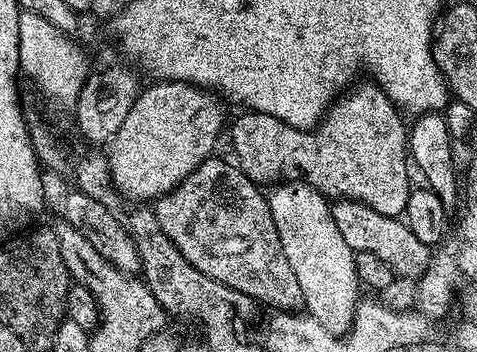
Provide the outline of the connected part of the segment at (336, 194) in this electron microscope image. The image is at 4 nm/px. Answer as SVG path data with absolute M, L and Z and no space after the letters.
M357 84L343 91L311 129L293 128L263 112L243 111L228 128L238 167L259 186L302 181L327 198L355 200L372 206L376 214L401 217L412 191L406 165L408 124L377 84Z

